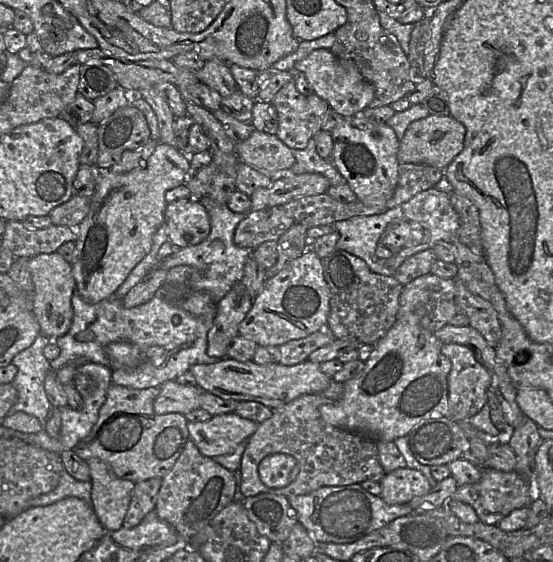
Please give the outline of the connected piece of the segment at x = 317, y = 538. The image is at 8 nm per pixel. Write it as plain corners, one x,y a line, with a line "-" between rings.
360,483
323,486
305,495
286,497
296,511
298,521
316,543
347,544
355,542
401,516
411,514
410,505
389,505
380,496
362,488

